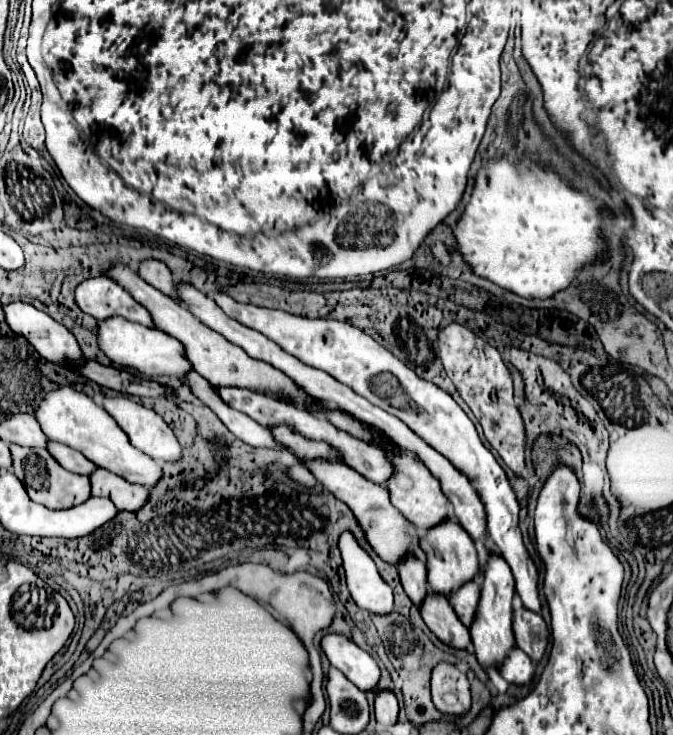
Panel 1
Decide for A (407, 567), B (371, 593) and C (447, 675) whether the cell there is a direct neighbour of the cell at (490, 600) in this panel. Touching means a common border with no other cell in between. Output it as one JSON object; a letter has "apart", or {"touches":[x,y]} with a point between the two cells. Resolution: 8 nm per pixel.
{"A":"apart","B":"apart","C":"apart"}

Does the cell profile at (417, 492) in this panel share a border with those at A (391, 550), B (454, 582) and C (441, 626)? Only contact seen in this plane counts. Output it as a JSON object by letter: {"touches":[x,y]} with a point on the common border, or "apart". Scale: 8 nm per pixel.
{"A":{"touches":[400,511]},"B":{"touches":[436,525]},"C":"apart"}

